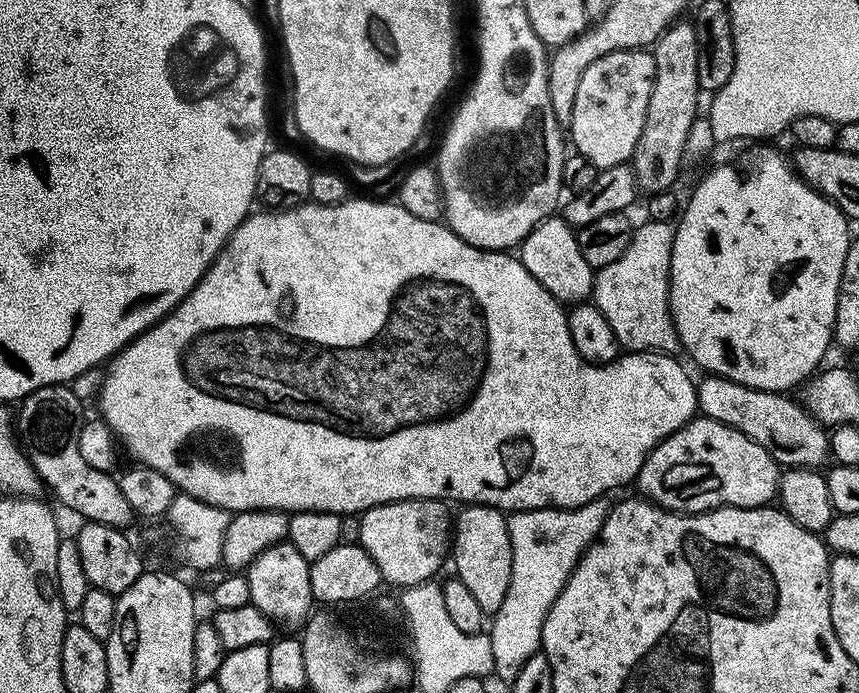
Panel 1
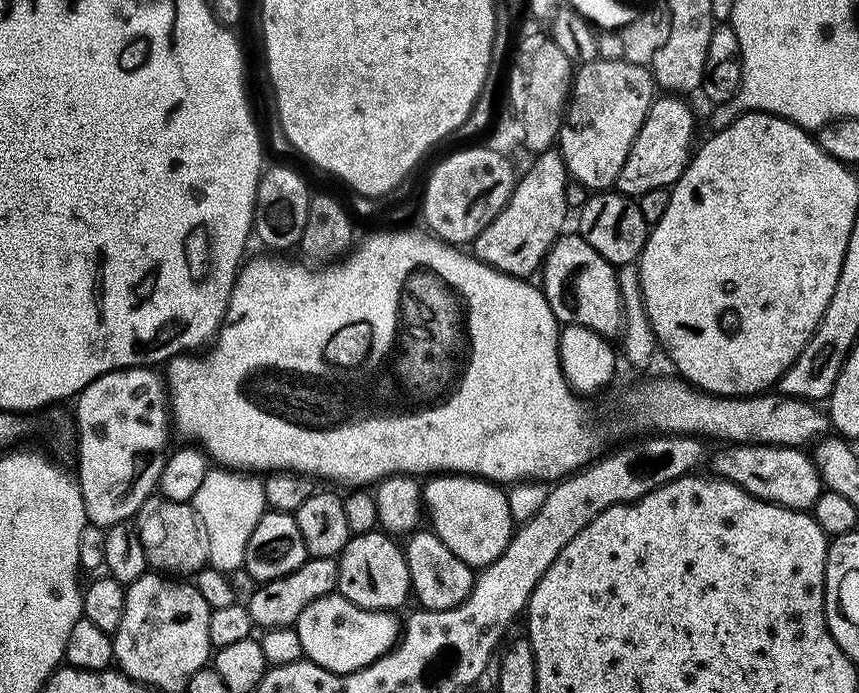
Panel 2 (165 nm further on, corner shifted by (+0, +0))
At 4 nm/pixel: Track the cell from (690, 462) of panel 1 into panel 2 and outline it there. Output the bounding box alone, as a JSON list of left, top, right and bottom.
[712,444,822,510]

